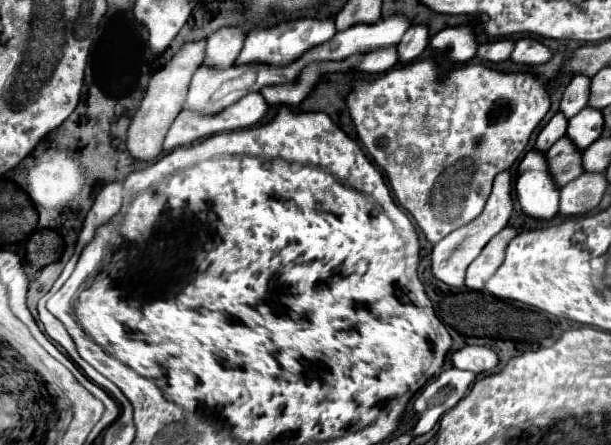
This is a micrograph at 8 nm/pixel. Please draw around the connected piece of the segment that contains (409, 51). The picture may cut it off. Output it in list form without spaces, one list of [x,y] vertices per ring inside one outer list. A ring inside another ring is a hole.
[[[416,25],[416,27],[410,27],[402,41],[396,45],[396,51],[398,51],[398,61],[400,63],[412,63],[414,59],[420,57],[420,53],[428,47],[428,29],[424,25]]]

